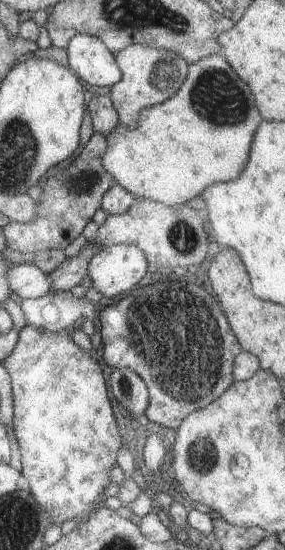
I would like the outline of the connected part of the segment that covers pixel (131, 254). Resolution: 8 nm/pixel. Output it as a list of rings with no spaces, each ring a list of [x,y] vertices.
[[[112,245],[99,248],[90,256],[86,276],[101,297],[115,299],[125,296],[143,280],[146,256],[139,247]]]

